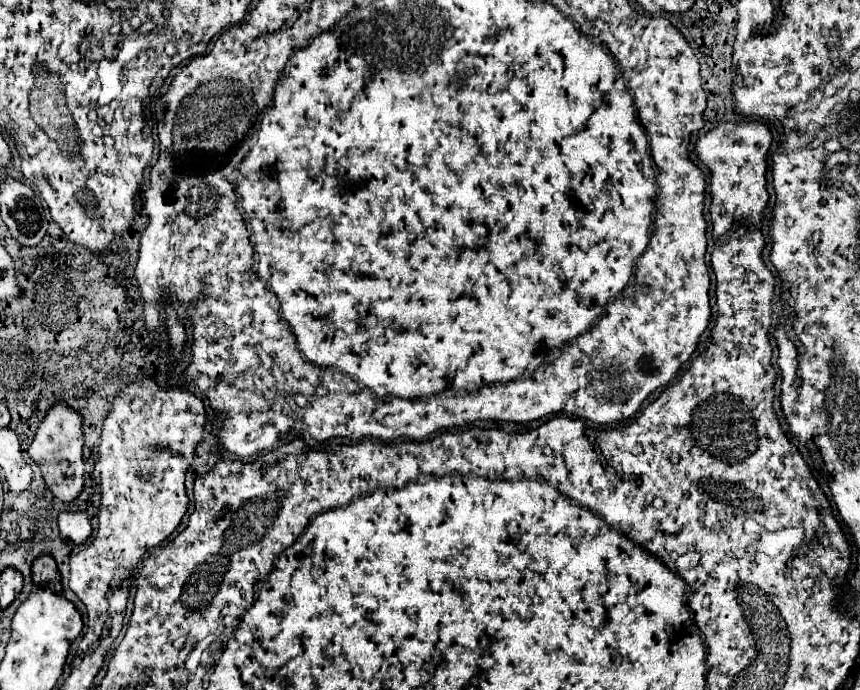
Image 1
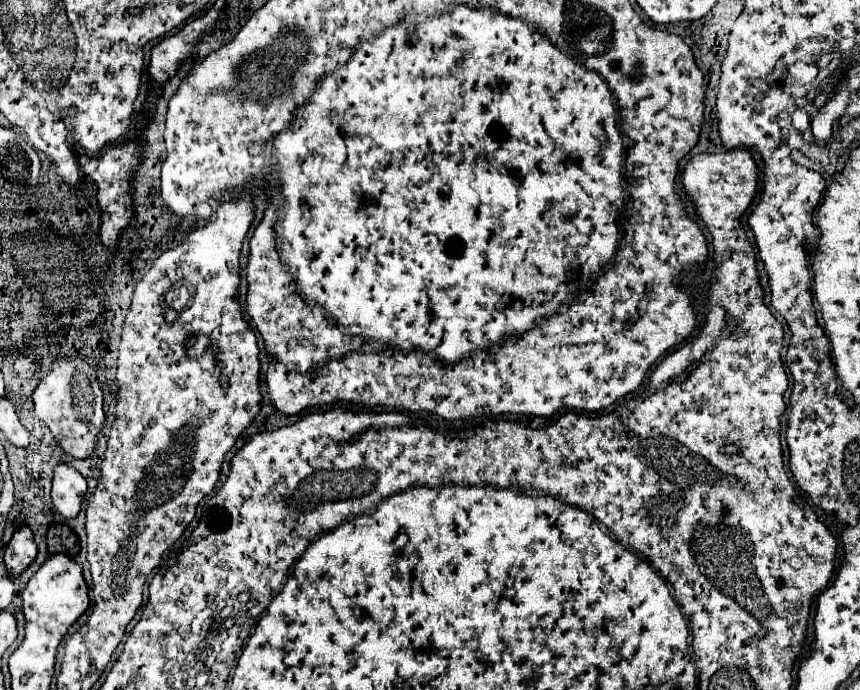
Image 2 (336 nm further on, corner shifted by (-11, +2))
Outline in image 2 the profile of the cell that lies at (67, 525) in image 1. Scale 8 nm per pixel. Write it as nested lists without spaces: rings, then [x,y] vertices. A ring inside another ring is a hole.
[[[59,464],[55,468],[51,498],[61,516],[75,518],[85,500],[85,492],[87,492],[87,482],[73,466]]]

